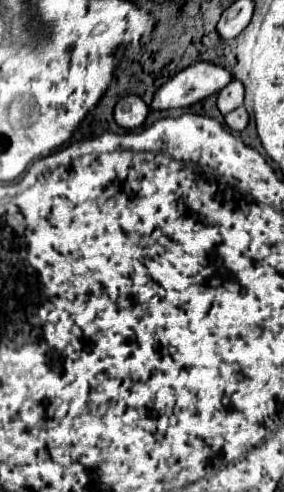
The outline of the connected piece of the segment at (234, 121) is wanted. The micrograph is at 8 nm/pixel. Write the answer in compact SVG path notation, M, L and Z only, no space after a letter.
M240 106L240 108L232 110L232 112L228 112L224 116L224 120L226 120L228 128L232 128L232 130L244 130L246 124L248 124L248 112L246 112L244 106Z

